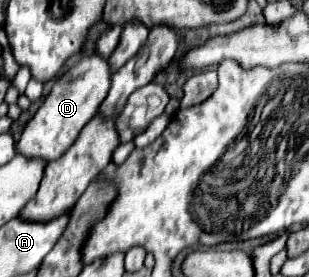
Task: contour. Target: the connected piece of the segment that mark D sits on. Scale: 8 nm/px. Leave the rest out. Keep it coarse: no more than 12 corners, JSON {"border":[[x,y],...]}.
{"border":[[84,56],[54,82],[16,146],[60,158],[98,114],[108,60]]}

